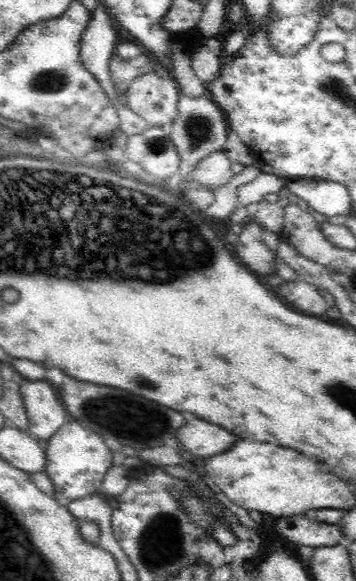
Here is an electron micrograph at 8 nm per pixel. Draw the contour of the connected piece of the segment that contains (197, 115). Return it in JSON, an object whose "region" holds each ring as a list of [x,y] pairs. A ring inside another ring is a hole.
{"region":[[[181,92],[178,110],[179,114],[177,114],[177,118],[174,118],[173,122],[169,125],[169,137],[172,138],[179,152],[181,164],[178,172],[189,176],[190,172],[195,169],[195,166],[206,157],[209,157],[209,154],[224,151],[229,127],[225,114],[212,100],[209,93],[205,96],[191,98],[191,96],[185,96]]]}

